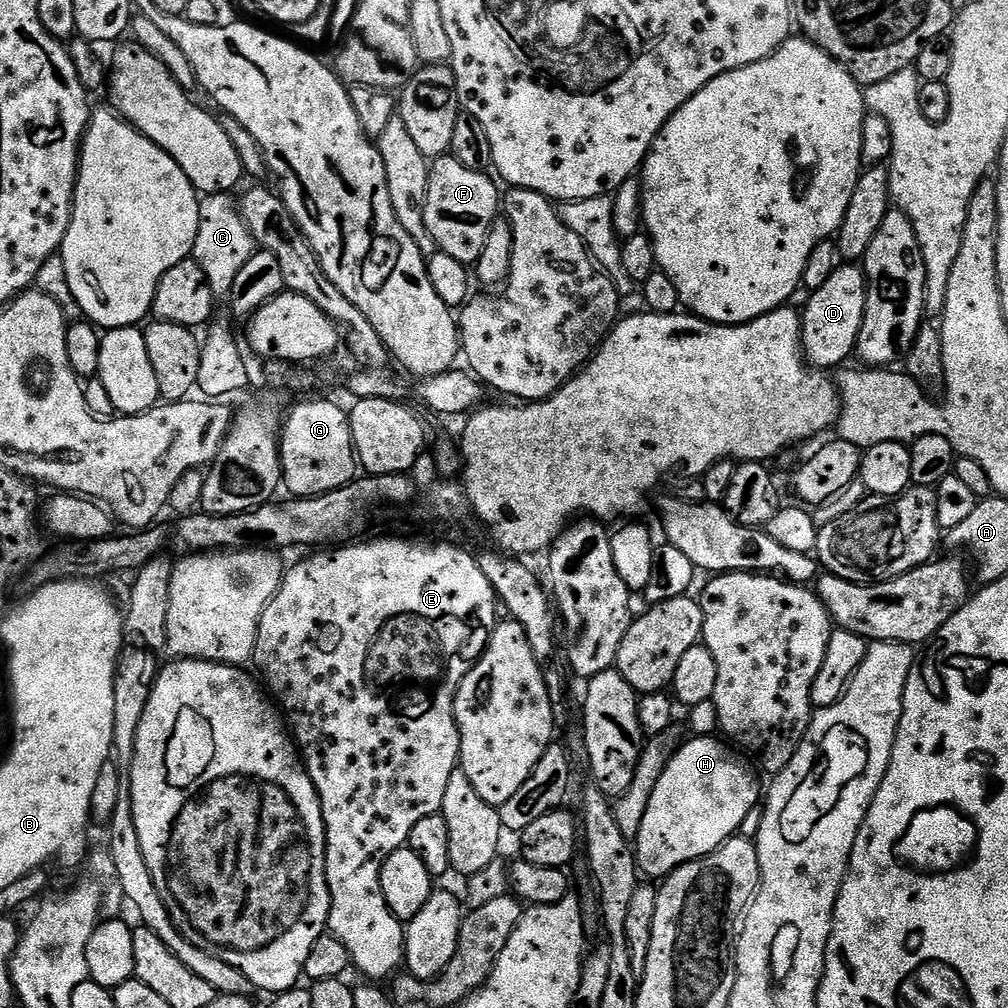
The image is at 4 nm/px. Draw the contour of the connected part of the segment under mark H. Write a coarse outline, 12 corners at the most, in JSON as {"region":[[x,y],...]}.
{"region":[[698,736],[634,841],[645,877],[718,850],[761,803],[753,765]]}

